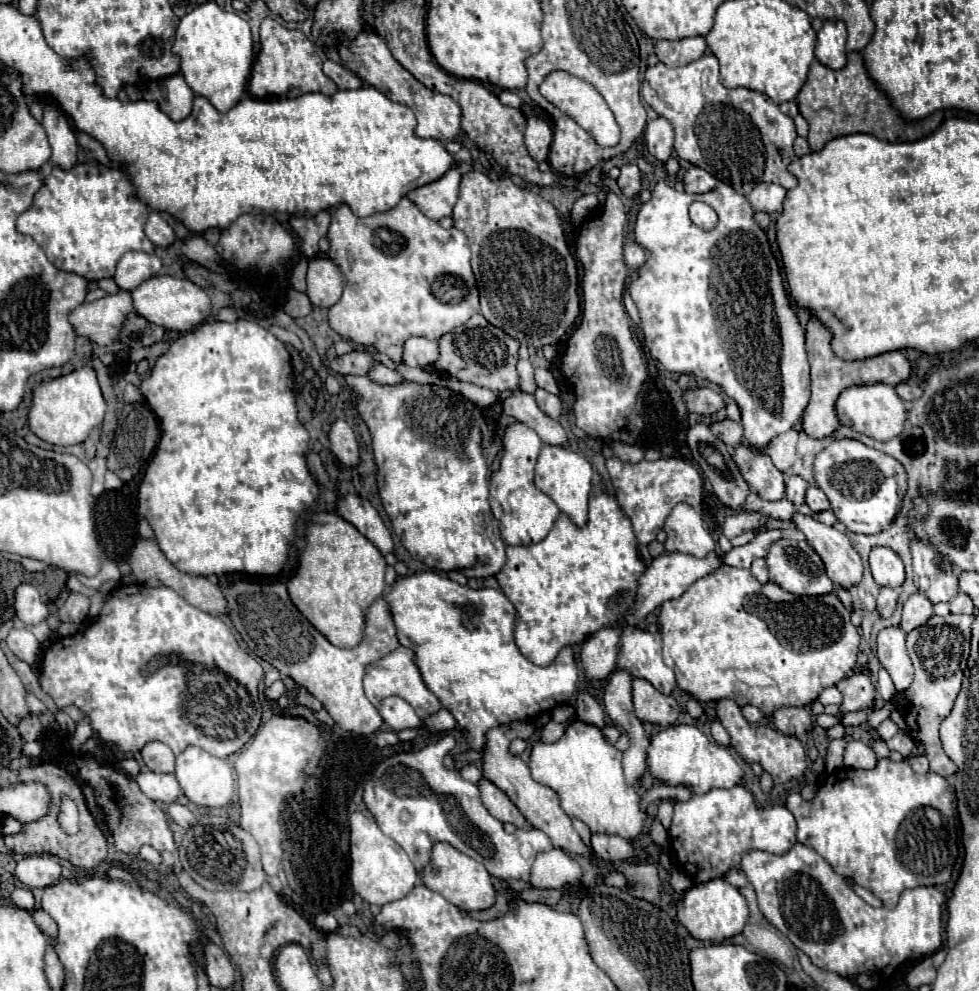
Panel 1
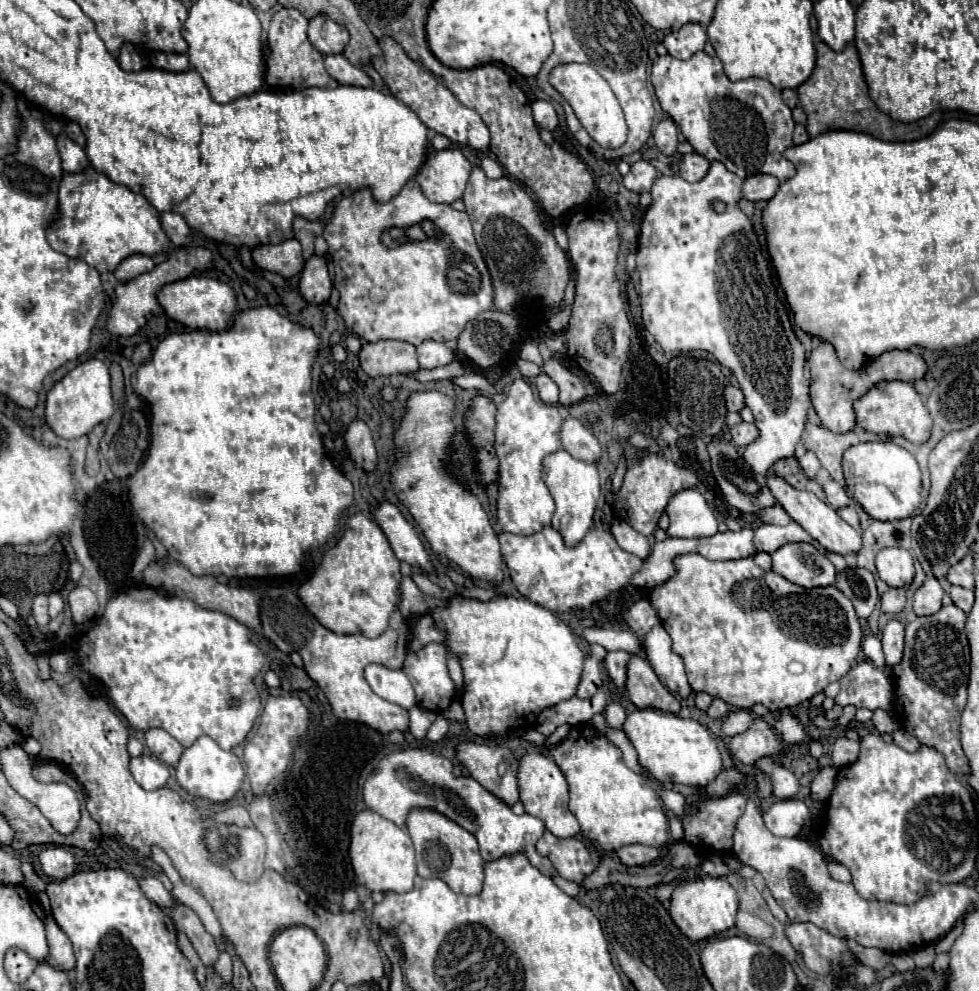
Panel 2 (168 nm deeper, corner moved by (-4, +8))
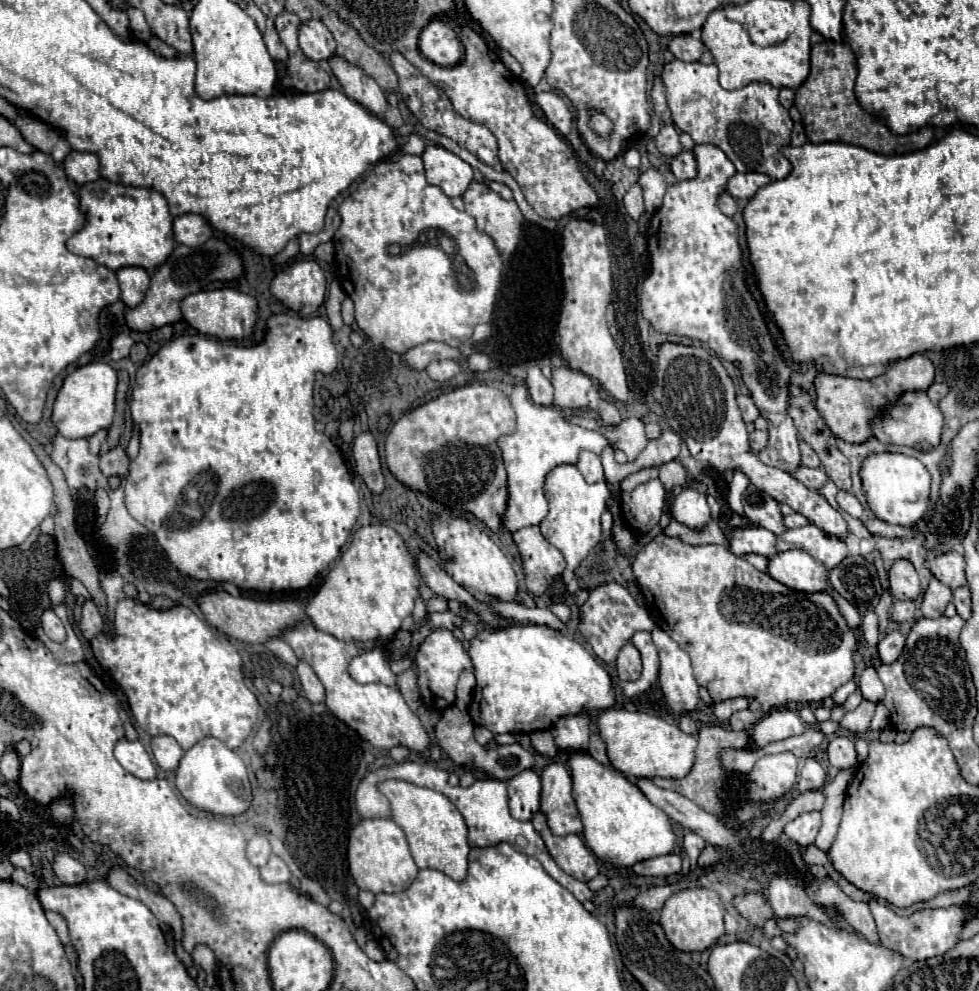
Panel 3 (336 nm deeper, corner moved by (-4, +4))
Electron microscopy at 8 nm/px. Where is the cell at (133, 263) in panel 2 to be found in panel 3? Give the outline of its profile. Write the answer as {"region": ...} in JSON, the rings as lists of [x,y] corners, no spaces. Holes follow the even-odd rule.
{"region":[[[121,267],[117,271],[117,281],[121,287],[121,299],[127,307],[135,307],[143,301],[149,287],[149,275],[143,267]]]}

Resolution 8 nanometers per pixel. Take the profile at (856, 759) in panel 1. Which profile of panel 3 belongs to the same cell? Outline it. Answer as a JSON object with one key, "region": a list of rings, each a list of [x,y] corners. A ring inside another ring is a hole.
{"region":[[[835,737],[829,741],[827,747],[829,763],[837,769],[853,769],[857,765],[857,751],[853,747],[853,741],[847,737]]]}

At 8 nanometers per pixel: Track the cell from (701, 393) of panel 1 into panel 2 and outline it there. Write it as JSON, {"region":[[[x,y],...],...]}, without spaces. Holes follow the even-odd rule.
{"region":[[[727,385],[725,389],[725,401],[727,401],[727,409],[729,411],[741,411],[745,407],[745,395],[739,387]]]}

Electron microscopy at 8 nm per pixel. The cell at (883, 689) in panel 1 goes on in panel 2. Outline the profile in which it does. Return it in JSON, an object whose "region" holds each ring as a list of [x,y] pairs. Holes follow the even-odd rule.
{"region":[[[871,635],[863,641],[863,653],[875,663],[875,667],[885,669],[885,657],[883,657],[883,651],[881,651],[881,641],[875,635]]]}

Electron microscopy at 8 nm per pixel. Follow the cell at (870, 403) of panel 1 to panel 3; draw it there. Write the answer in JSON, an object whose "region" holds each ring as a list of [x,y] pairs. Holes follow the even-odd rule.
{"region":[[[913,391],[901,395],[901,399],[889,407],[883,415],[875,417],[871,423],[873,435],[881,443],[895,443],[895,445],[907,445],[919,451],[929,451],[939,445],[941,437],[941,427],[943,427],[943,415],[941,411],[929,401],[925,391]]]}

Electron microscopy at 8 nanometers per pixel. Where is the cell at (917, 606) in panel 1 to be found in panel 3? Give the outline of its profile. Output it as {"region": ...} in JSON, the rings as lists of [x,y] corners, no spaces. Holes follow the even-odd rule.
{"region":[[[935,577],[929,581],[929,587],[923,595],[923,603],[921,603],[921,613],[923,617],[941,617],[945,613],[947,603],[951,601],[953,593],[949,587],[945,587],[941,581],[937,581]]]}

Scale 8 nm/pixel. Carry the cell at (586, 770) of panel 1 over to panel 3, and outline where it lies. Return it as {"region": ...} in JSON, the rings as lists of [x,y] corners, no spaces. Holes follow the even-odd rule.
{"region":[[[585,751],[569,753],[567,765],[573,779],[573,799],[583,821],[583,839],[603,863],[631,867],[641,859],[671,853],[675,835],[669,817],[649,803],[645,793],[627,775],[599,763]]]}

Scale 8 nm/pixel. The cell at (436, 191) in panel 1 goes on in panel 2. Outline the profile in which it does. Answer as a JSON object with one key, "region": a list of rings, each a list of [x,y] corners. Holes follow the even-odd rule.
{"region":[[[459,149],[429,151],[427,161],[417,171],[415,179],[423,193],[435,203],[453,203],[463,197],[469,181],[471,163]]]}

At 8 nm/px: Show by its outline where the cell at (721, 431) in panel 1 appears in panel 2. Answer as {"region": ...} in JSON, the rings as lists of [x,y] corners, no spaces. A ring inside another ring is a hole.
{"region":[[[739,423],[735,427],[731,427],[731,439],[735,445],[739,447],[747,447],[749,443],[753,443],[759,437],[759,429],[755,423]]]}

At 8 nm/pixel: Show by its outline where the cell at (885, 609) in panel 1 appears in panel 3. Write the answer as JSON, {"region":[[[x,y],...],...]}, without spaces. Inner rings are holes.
{"region":[[[893,599],[893,605],[889,609],[889,615],[893,621],[907,621],[907,623],[913,623],[915,621],[915,613],[917,613],[917,607],[913,605],[913,601],[899,601],[899,599]]]}

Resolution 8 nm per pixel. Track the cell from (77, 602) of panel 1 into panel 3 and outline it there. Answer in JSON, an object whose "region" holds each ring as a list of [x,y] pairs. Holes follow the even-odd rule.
{"region":[[[87,599],[81,607],[81,621],[79,621],[81,633],[85,639],[93,639],[103,631],[103,619],[93,599]]]}

